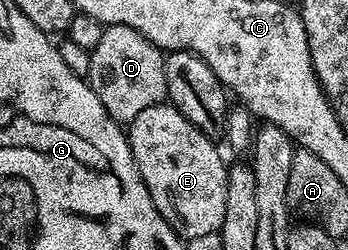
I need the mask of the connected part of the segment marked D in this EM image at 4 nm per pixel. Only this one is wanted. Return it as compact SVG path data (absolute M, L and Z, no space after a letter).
M105 25L100 34L100 43L89 54L90 89L96 98L100 98L100 102L104 102L104 110L108 110L112 119L129 122L140 114L140 110L148 110L148 106L156 106L166 100L166 56L163 49L148 42L148 38L132 30L132 26Z

